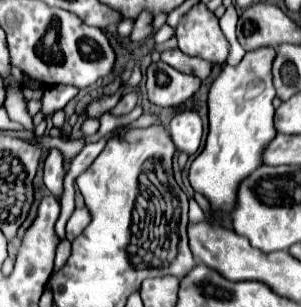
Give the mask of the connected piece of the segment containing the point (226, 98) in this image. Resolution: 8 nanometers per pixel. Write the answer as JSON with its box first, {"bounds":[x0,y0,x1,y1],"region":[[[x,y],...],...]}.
{"bounds":[189,48,277,222],"region":[[[259,48],[253,52],[247,52],[245,58],[239,62],[239,66],[225,66],[221,74],[215,78],[209,90],[209,134],[205,140],[203,152],[191,162],[189,168],[189,182],[195,192],[203,194],[209,200],[209,210],[213,222],[213,214],[223,212],[229,214],[233,210],[233,204],[237,202],[237,184],[253,172],[253,168],[263,166],[261,156],[265,154],[265,148],[269,146],[269,140],[277,136],[277,130],[273,128],[273,118],[275,118],[275,108],[273,108],[273,98],[275,98],[275,88],[271,84],[271,62],[273,62],[273,48]]]}

